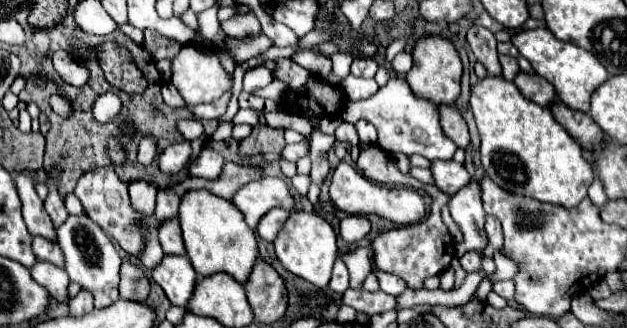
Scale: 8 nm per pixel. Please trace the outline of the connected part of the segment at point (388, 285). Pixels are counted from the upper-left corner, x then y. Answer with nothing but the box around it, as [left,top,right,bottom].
[377,272,407,296]

